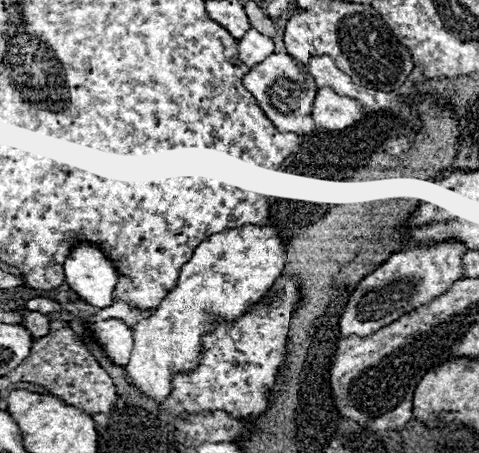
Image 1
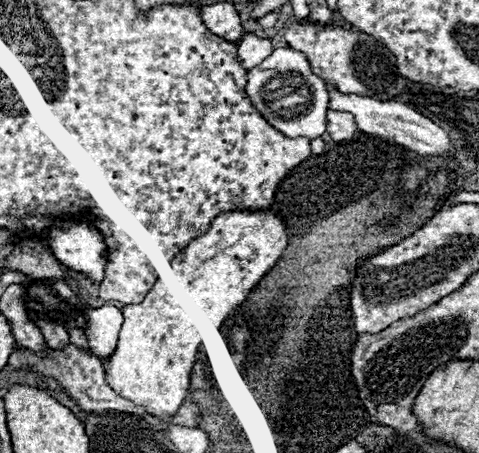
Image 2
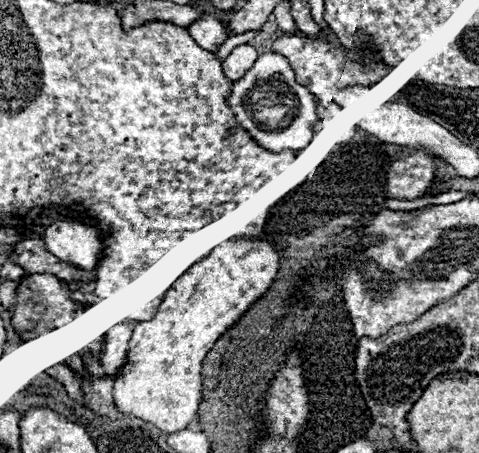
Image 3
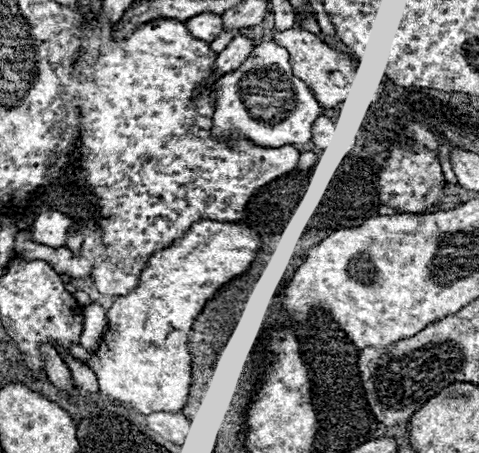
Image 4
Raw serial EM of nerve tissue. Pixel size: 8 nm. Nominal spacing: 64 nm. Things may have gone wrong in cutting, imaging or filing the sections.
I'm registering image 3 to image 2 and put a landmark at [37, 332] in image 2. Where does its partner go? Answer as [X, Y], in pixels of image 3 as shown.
[33, 327]

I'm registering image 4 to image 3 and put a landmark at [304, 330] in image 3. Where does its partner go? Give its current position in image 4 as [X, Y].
[301, 336]

